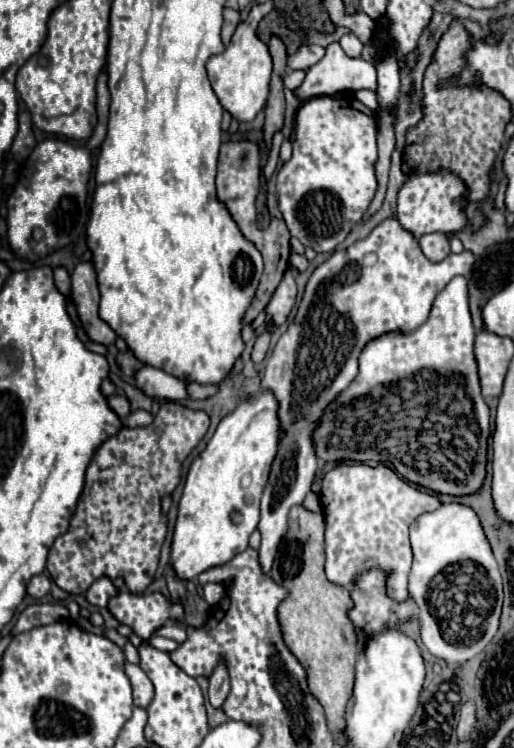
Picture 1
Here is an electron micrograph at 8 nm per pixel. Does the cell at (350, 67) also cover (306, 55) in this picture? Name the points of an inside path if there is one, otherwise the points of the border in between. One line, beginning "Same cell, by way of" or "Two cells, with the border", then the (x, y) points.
Two cells, with the border (306, 71), (309, 70), (311, 66), (317, 64), (317, 62), (319, 62), (319, 60), (321, 60), (321, 58), (325, 56), (326, 47)

